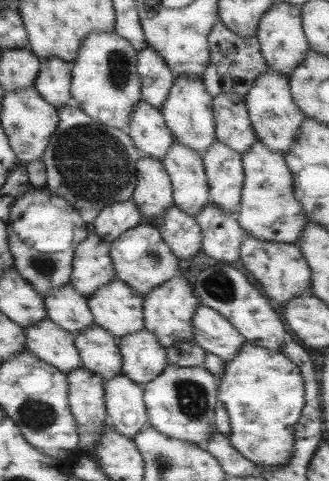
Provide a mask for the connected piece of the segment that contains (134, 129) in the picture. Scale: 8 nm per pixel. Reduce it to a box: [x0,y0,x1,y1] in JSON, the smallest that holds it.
[128,98,174,162]

